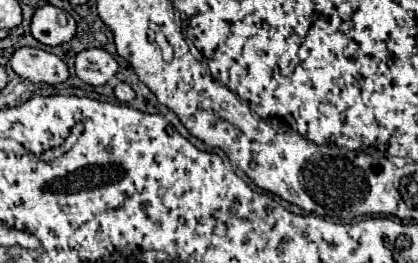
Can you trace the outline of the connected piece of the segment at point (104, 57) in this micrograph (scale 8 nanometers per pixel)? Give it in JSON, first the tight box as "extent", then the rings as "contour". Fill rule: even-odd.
{"extent":[76,48,118,86],"contour":[[[88,48],[76,54],[76,76],[90,86],[106,84],[118,72],[118,62],[104,48]]]}

